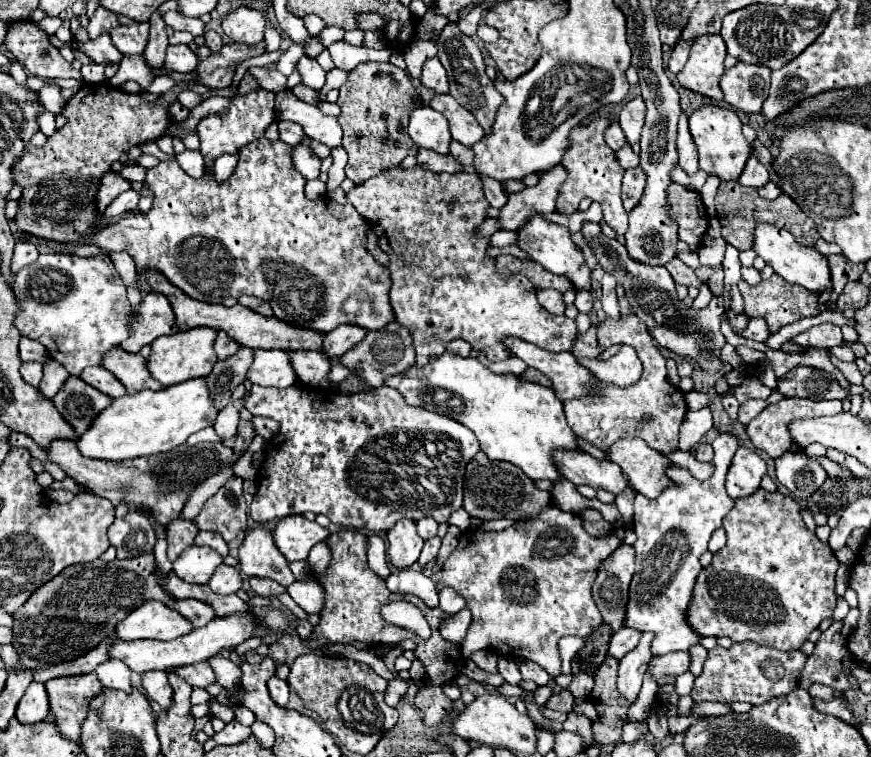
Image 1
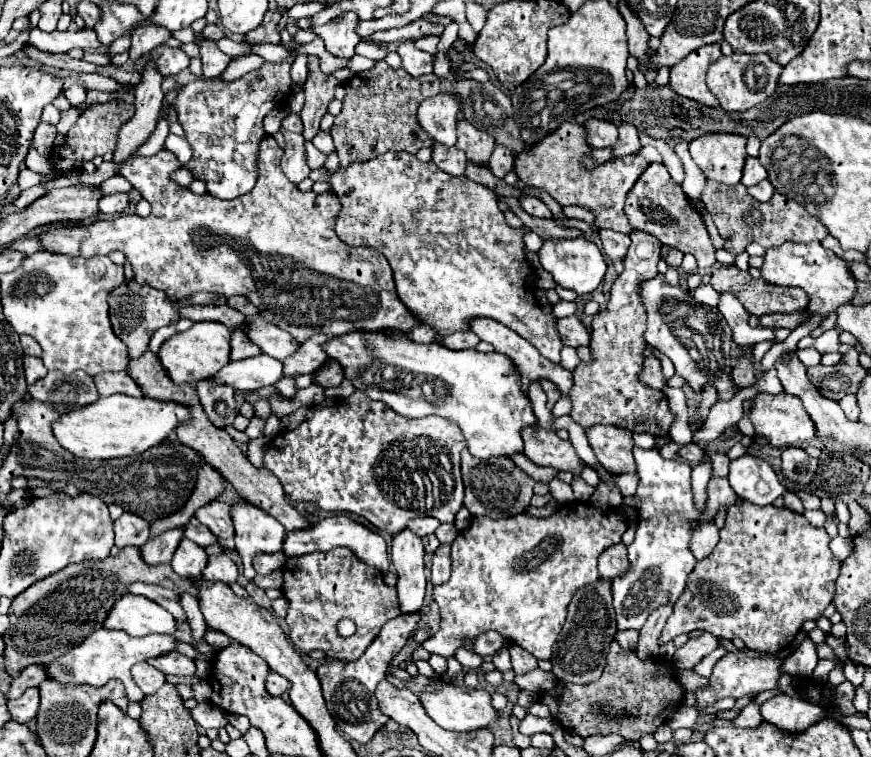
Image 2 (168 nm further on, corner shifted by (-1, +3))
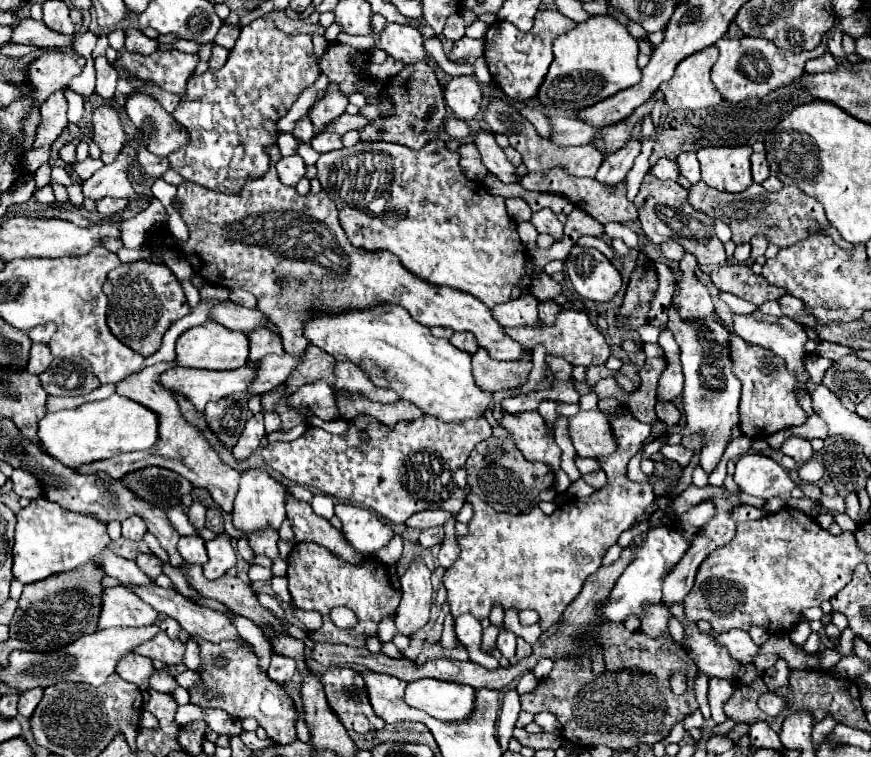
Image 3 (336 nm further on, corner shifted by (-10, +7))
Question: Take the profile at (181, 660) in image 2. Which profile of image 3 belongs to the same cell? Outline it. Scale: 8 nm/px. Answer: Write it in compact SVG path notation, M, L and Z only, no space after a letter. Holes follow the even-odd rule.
M159 632L155 640L141 644L135 652L151 660L161 660L165 664L181 664L185 656L185 644L181 640L171 640L165 632Z

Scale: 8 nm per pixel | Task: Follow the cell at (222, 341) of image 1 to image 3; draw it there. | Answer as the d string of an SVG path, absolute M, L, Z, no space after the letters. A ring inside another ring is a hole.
M259 328L259 332L249 332L249 360L259 362L267 354L279 354L283 352L281 336L277 332L267 332L265 328Z

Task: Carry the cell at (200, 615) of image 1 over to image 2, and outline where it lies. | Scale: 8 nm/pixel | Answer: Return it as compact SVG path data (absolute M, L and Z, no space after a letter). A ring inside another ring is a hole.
M138 582L138 584L130 584L128 592L130 594L144 596L148 600L154 600L156 604L160 604L162 608L166 608L170 614L174 614L174 618L178 620L178 624L186 624L186 614L182 610L182 606L178 604L178 596L172 590L162 588L162 586L156 586L156 584Z

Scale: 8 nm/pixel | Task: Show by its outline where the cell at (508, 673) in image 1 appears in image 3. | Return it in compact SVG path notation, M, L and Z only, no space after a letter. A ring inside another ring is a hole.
M501 630L499 632L499 638L497 638L497 648L499 652L505 656L505 658L513 658L515 656L515 644L517 642L517 636L509 630Z

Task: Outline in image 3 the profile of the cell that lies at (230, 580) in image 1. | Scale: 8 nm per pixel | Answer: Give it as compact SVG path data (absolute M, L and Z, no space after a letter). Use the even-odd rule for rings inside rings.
M219 534L215 540L205 542L205 546L207 546L209 562L203 566L203 574L207 578L215 580L237 564L237 554L235 548L231 546L229 534Z

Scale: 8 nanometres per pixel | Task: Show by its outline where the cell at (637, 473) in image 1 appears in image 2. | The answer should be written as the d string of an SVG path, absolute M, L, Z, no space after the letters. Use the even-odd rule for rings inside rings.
M596 424L594 428L584 430L588 436L588 444L592 446L598 462L614 474L624 472L636 472L634 456L632 456L632 434L624 428L614 426L602 426Z

